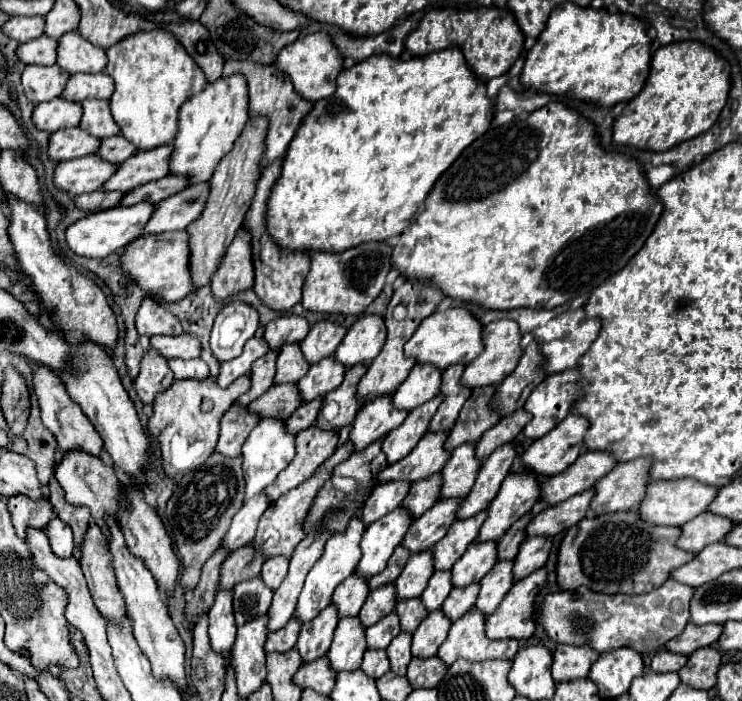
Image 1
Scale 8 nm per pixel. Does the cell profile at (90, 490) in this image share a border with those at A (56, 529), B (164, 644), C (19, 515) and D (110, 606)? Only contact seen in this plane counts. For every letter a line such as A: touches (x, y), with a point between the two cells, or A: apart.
A: apart
B: touches (105, 521)
C: apart
D: touches (98, 527)

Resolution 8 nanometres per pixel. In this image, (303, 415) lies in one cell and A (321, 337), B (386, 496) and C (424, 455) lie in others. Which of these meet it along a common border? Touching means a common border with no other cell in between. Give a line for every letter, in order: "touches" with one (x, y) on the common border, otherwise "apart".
A: apart
B: apart
C: apart

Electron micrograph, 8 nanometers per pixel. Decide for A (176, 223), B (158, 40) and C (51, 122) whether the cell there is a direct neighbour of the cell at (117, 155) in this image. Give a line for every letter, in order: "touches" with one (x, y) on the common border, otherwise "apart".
A: apart
B: touches (129, 141)
C: apart

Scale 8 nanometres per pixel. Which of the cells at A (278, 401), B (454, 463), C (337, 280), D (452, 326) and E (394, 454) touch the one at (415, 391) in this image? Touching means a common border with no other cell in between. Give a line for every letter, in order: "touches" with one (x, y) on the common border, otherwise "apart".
A: apart
B: apart
C: apart
D: touches (430, 365)
E: touches (423, 403)

